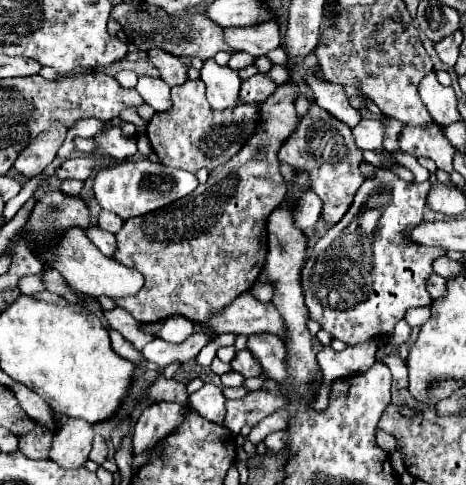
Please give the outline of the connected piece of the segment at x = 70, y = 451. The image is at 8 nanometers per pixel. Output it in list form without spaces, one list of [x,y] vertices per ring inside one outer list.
[[[68,419],[56,433],[50,459],[62,467],[82,467],[92,447],[94,429],[82,419]]]

